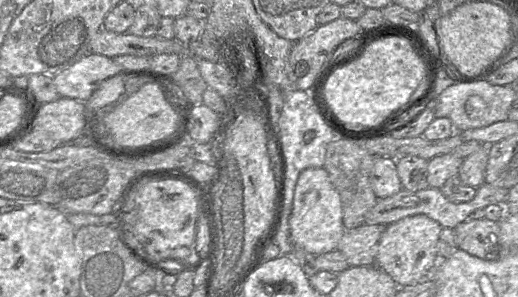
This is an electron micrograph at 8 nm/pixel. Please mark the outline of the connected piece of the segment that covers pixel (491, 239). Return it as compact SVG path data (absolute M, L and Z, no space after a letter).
M485 217L479 220L466 220L459 223L453 231L458 249L488 261L497 260L501 256L498 221Z

